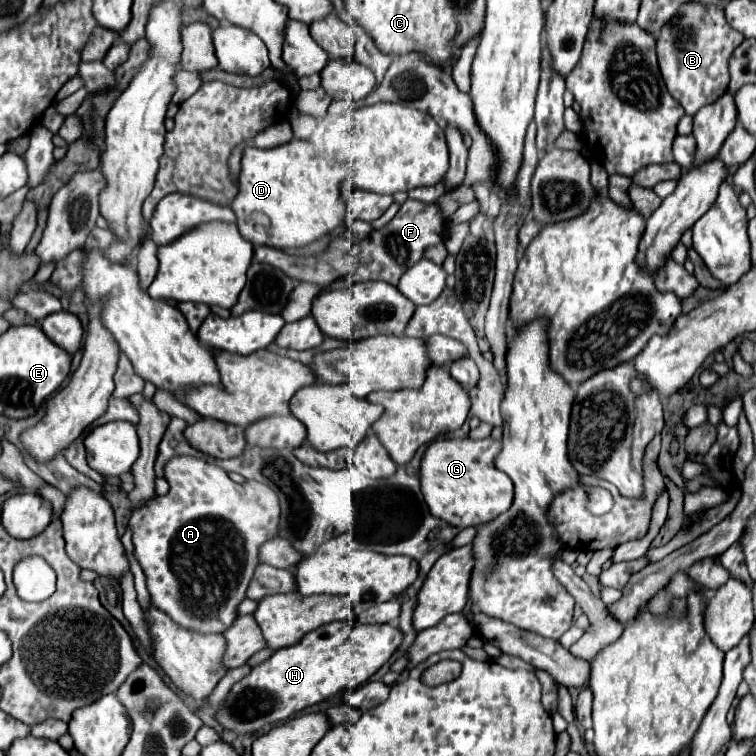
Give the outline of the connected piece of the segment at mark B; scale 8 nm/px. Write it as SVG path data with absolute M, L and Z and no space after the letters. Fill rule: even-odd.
M688 2L686 6L680 8L678 18L670 24L664 26L660 36L658 36L658 64L662 78L668 86L668 92L684 106L688 116L694 116L702 106L716 102L726 90L728 90L728 58L732 56L732 50L740 46L744 36L736 30L732 30L724 18L724 10L718 6L702 6L698 2Z

